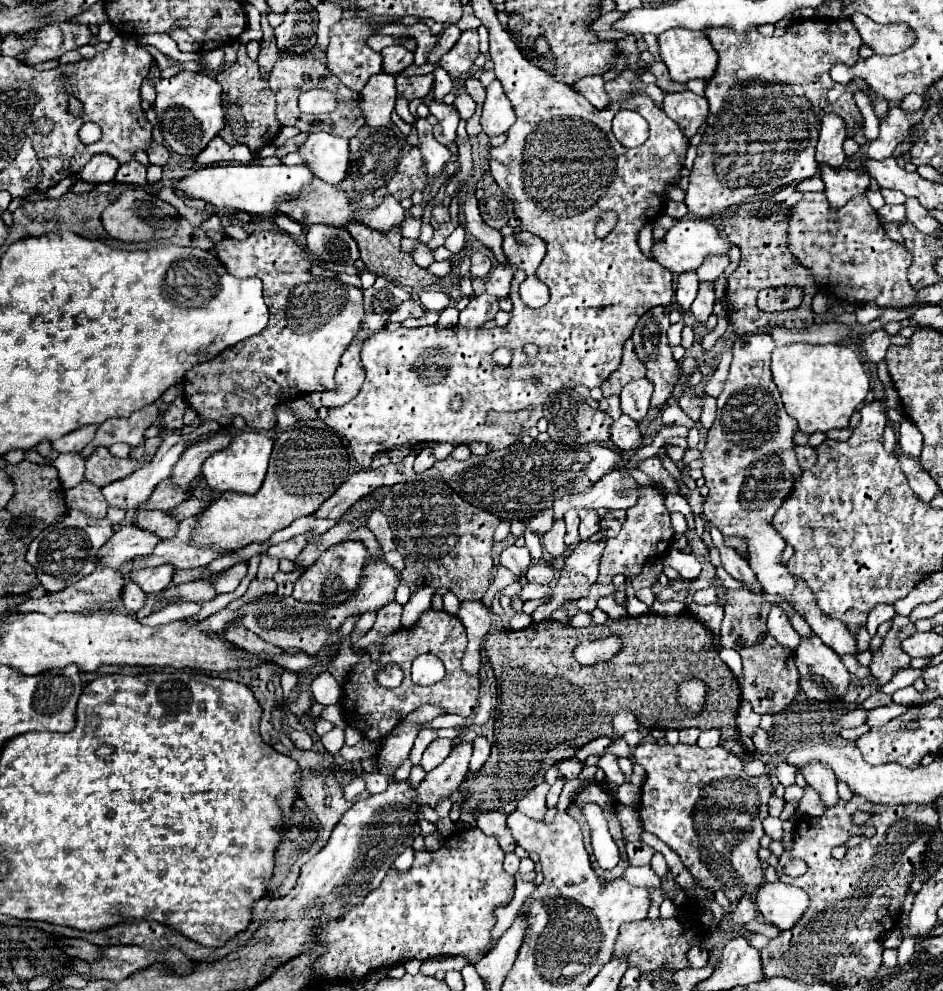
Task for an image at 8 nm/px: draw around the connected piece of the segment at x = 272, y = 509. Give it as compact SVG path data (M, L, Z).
M308 427L288 429L274 441L270 467L260 491L254 495L222 493L196 517L190 541L196 547L216 547L220 553L238 551L248 543L264 543L298 517L316 513L348 475L348 459L338 437L330 431Z

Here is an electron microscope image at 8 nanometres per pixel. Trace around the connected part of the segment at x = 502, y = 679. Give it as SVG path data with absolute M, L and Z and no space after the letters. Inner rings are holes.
M684 611L684 613L680 613L680 615L670 615L670 617L666 617L666 615L662 617L662 615L648 613L648 615L642 615L642 617L622 617L622 619L618 619L618 621L608 619L604 625L592 625L592 629L586 629L586 631L584 631L584 629L576 629L576 627L572 627L572 625L568 625L568 623L560 623L560 621L540 621L540 623L532 623L532 625L528 625L528 629L520 629L520 631L494 631L492 635L488 635L488 637L486 637L486 641L484 641L484 649L486 649L486 655L488 655L488 659L490 659L490 663L492 663L492 669L494 669L494 673L496 673L496 683L498 683L498 703L496 703L498 707L496 707L496 723L494 723L494 739L492 739L492 745L494 745L494 747L492 747L492 755L488 757L488 761L484 763L484 767L482 767L480 771L476 771L476 773L468 771L468 775L466 775L464 783L462 783L462 791L466 793L466 797L464 797L462 805L460 805L460 811L462 811L462 813L460 813L460 819L458 819L458 823L460 823L462 827L466 827L466 829L468 829L468 827L474 827L474 825L476 825L476 813L480 813L480 811L500 811L500 813L504 813L504 815L510 815L510 813L516 809L516 805L512 805L512 803L518 803L518 801L520 801L520 799L522 799L530 789L534 789L538 783L542 783L542 781L544 781L544 773L546 773L552 765L556 765L558 761L564 761L564 759L572 759L572 757L574 757L574 753L576 753L582 745L590 743L592 739L596 739L596 737L610 737L612 741L616 741L616 735L614 735L614 731L612 731L610 727L612 727L612 719L614 719L614 715L616 715L618 711L622 711L622 709L630 709L630 711L634 713L634 717L638 719L638 723L640 723L642 727L646 727L646 729L664 729L664 731L666 731L666 729L678 729L678 731L680 731L680 729L686 729L686 727L698 727L698 729L702 729L702 731L704 731L704 729L714 729L714 727L716 727L716 729L720 729L720 733L722 733L722 735L720 735L720 745L722 745L724 749L732 751L732 753L734 753L734 755L738 755L742 761L744 761L744 759L752 759L752 757L754 757L754 755L752 755L750 751L746 751L746 749L744 749L744 745L740 743L740 733L738 733L738 727L736 727L736 715L738 715L738 707L740 707L740 685L738 685L738 679L736 679L736 677L734 677L734 673L730 671L730 667L720 659L720 655L718 655L718 651L716 651L716 647L714 647L714 643L712 643L712 633L710 633L710 629L708 629L706 625L702 625L702 623L700 623L692 613ZM586 631L588 631L588 635L592 635L592 639L604 639L604 637L616 635L616 637L620 637L620 639L622 639L624 649L622 649L622 651L620 651L612 661L608 661L608 663L598 663L598 665L594 665L594 667L584 667L584 665L580 665L580 663L574 659L572 651L574 651L574 647L576 647L578 643L582 643L582 641L586 639ZM686 677L698 677L698 679L704 679L704 681L706 681L706 685L708 685L708 701L706 701L706 709L700 713L700 717L686 717L686 715L680 711L680 705L674 705L674 703L676 703L676 701L674 701L674 691L676 691L676 687L678 687L680 679L686 679Z

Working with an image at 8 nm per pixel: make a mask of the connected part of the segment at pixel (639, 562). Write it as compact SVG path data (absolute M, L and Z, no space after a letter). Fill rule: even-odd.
M640 487L640 501L626 513L628 517L622 525L622 531L614 539L606 541L606 549L600 561L600 577L598 577L598 583L602 585L612 583L614 575L636 577L648 557L660 557L670 547L674 535L670 525L670 513L664 505L664 495L656 487Z

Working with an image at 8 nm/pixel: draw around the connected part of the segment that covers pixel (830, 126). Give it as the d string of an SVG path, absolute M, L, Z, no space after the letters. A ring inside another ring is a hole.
M828 113L822 119L822 129L816 145L816 161L832 169L840 169L846 161L842 143L846 139L846 125L836 113Z

